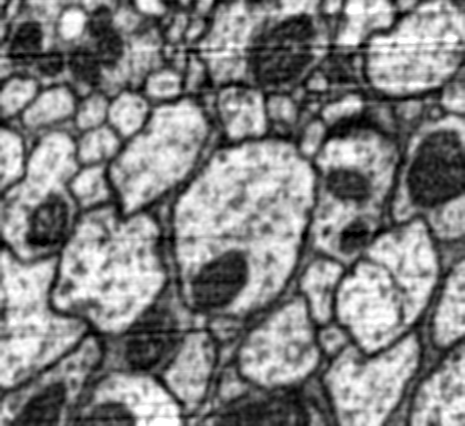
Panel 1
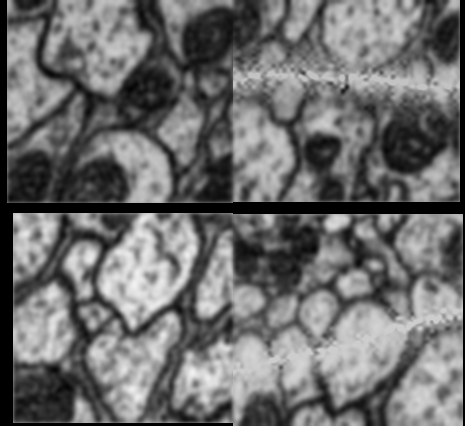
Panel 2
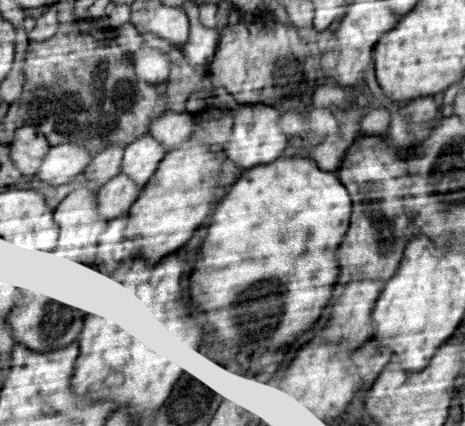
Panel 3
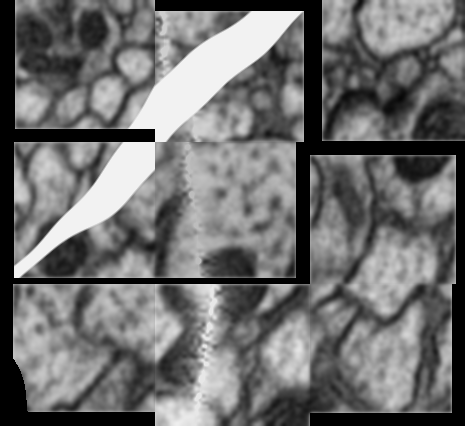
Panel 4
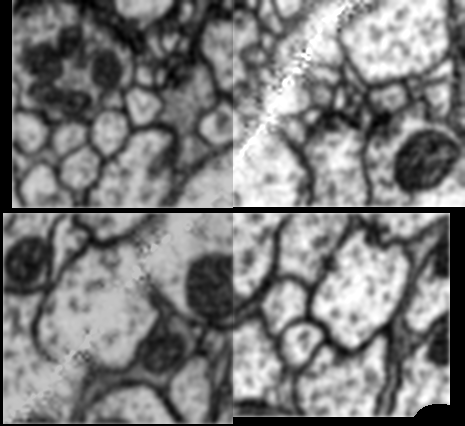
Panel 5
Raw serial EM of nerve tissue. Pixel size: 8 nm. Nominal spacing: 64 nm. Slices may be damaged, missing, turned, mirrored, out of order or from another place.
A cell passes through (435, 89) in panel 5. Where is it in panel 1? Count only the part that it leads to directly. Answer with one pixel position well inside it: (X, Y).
(455, 98)

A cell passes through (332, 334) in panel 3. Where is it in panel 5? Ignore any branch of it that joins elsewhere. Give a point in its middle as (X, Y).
(245, 362)

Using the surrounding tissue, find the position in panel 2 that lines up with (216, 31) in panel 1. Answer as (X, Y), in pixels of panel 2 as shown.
(409, 223)

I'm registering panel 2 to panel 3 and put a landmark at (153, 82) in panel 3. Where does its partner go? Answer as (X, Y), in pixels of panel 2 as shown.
(338, 237)

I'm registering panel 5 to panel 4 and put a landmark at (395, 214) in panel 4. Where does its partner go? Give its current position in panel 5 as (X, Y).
(374, 218)

